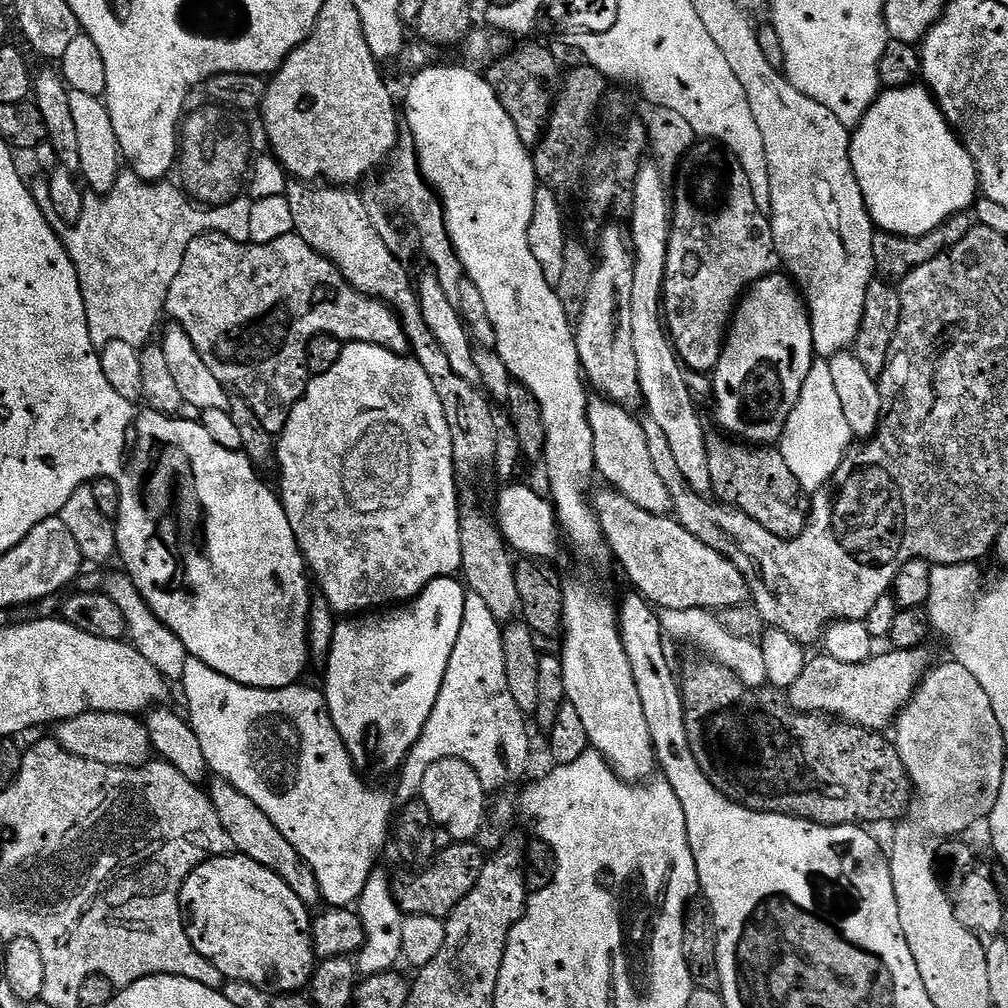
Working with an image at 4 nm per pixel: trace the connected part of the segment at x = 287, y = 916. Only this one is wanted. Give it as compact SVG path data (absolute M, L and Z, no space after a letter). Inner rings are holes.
M225 854L206 858L185 878L184 884L180 888L180 903L186 913L188 937L194 946L194 950L198 950L198 954L202 954L202 958L206 958L206 962L214 965L225 980L250 982L250 986L261 988L262 991L269 994L300 992L309 987L312 970L318 963L316 952L312 949L312 916L310 915L310 908L309 905L302 902L302 898L298 898L298 894L294 894L294 890L290 890L290 886L286 886L286 882L282 882L282 878L278 878L278 874L274 874L274 870L266 870L266 866L258 866L258 862L254 862L248 856L239 854Z

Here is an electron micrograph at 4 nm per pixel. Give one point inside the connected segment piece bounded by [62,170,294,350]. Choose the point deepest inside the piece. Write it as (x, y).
(127, 248)

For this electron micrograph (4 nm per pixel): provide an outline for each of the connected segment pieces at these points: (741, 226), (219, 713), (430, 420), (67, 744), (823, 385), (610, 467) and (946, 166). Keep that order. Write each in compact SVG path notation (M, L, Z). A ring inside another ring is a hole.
M700 142L689 150L683 163L680 165L679 173L674 181L674 203L671 205L672 233L668 239L668 257L666 258L666 270L664 271L664 299L662 301L662 315L666 321L666 331L672 341L672 346L676 350L676 355L680 357L681 364L685 369L696 372L711 373L720 361L720 353L724 351L726 333L731 325L737 304L740 303L745 292L757 284L764 276L771 276L777 271L780 264L780 255L776 253L774 246L774 234L772 233L771 219L762 211L758 210L758 202L754 202L754 190L752 180L746 178L746 170L737 162L736 157L727 148L720 147L715 142Z
M189 658L182 681L188 703L186 719L198 734L209 773L229 780L264 811L314 872L321 899L331 907L351 907L360 897L356 911L363 924L364 944L356 956L357 971L363 977L389 972L402 956L405 917L393 897L391 875L380 868L372 870L387 840L389 843L396 802L389 791L368 790L330 718L323 691L302 685L297 682L288 688L247 688L210 670L206 662Z
M345 343L338 362L321 376L312 376L307 381L304 397L290 410L290 418L278 434L274 460L277 465L280 463L278 495L286 510L286 518L290 518L290 526L294 530L300 553L304 555L307 571L314 577L315 587L316 584L320 587L325 600L323 603L333 613L364 614L385 606L399 606L415 600L420 591L439 576L456 576L460 572L460 497L450 426L446 426L446 410L442 410L442 401L438 399L430 377L411 355L391 352L373 344Z
M87 712L62 720L54 728L54 739L70 754L97 760L111 768L141 768L153 759L150 736L143 719L127 712Z
M817 359L810 374L806 374L802 394L780 435L778 450L782 458L786 458L786 466L790 466L790 474L798 478L805 492L815 494L831 480L853 444L850 422L846 422L846 414L842 411L842 401L838 399L828 360Z
M592 398L588 401L588 421L594 434L594 458L596 472L604 475L609 485L615 488L634 506L642 506L642 510L650 510L650 514L667 516L672 512L670 490L666 490L666 482L654 470L654 462L650 458L650 446L646 446L644 425L632 417L633 413L619 404L603 398Z
M919 83L881 91L873 99L870 110L866 110L860 125L851 133L851 138L850 162L854 166L854 178L858 178L872 223L881 232L893 232L899 236L929 236L951 216L968 212L976 196L978 200L976 167L970 154L949 126L931 92Z

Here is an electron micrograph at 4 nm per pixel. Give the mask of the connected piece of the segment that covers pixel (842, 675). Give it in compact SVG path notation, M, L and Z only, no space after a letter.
M927 647L911 652L888 650L885 656L873 655L865 664L838 662L838 658L819 654L805 663L802 678L787 689L786 699L798 712L827 714L859 728L884 730L910 703L916 687L929 671L928 651Z

